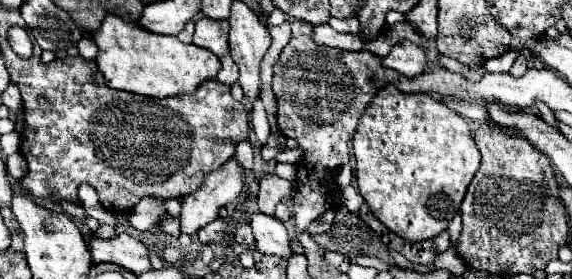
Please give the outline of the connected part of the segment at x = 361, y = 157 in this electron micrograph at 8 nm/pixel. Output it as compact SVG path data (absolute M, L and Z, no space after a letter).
M394 84L384 86L374 96L372 104L366 108L364 116L358 122L352 142L356 156L358 190L362 198L370 206L372 214L388 230L410 242L436 238L448 228L448 222L454 218L454 214L458 214L468 184L480 168L480 152L470 136L466 118L458 116L424 92L404 94Z

